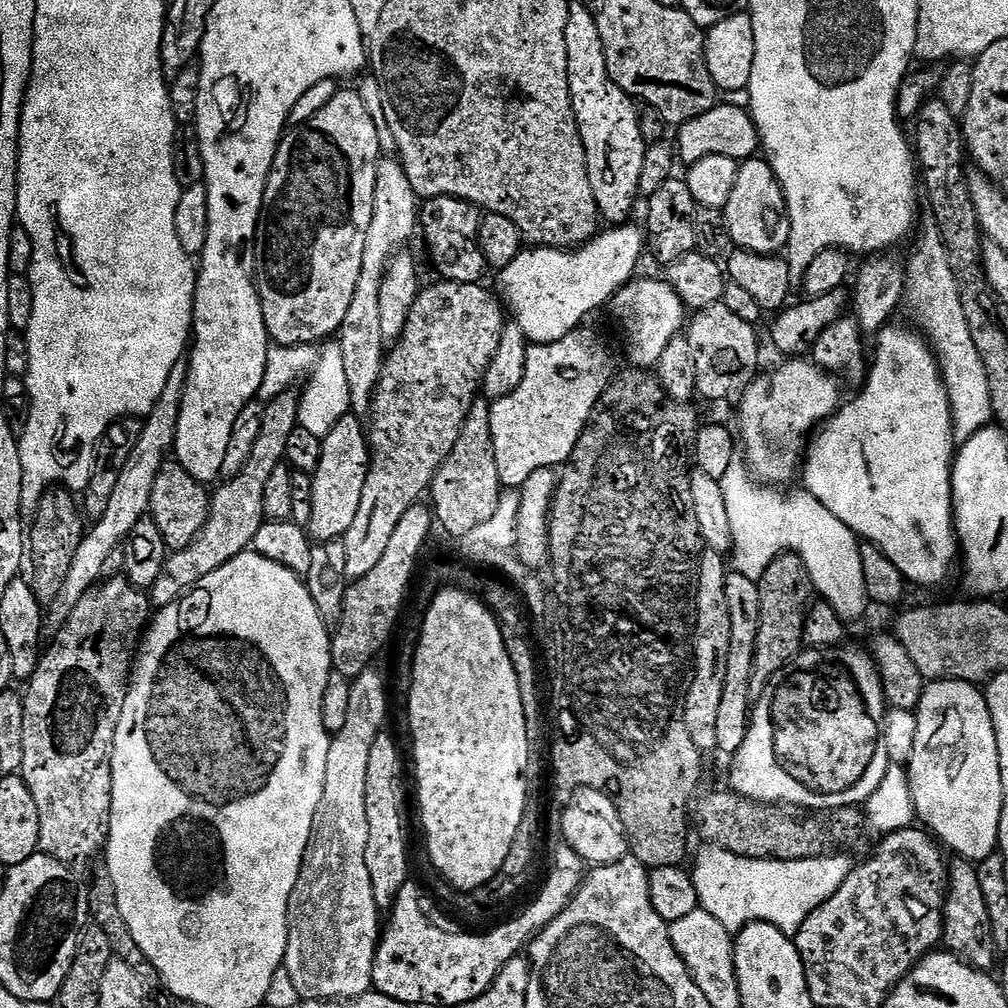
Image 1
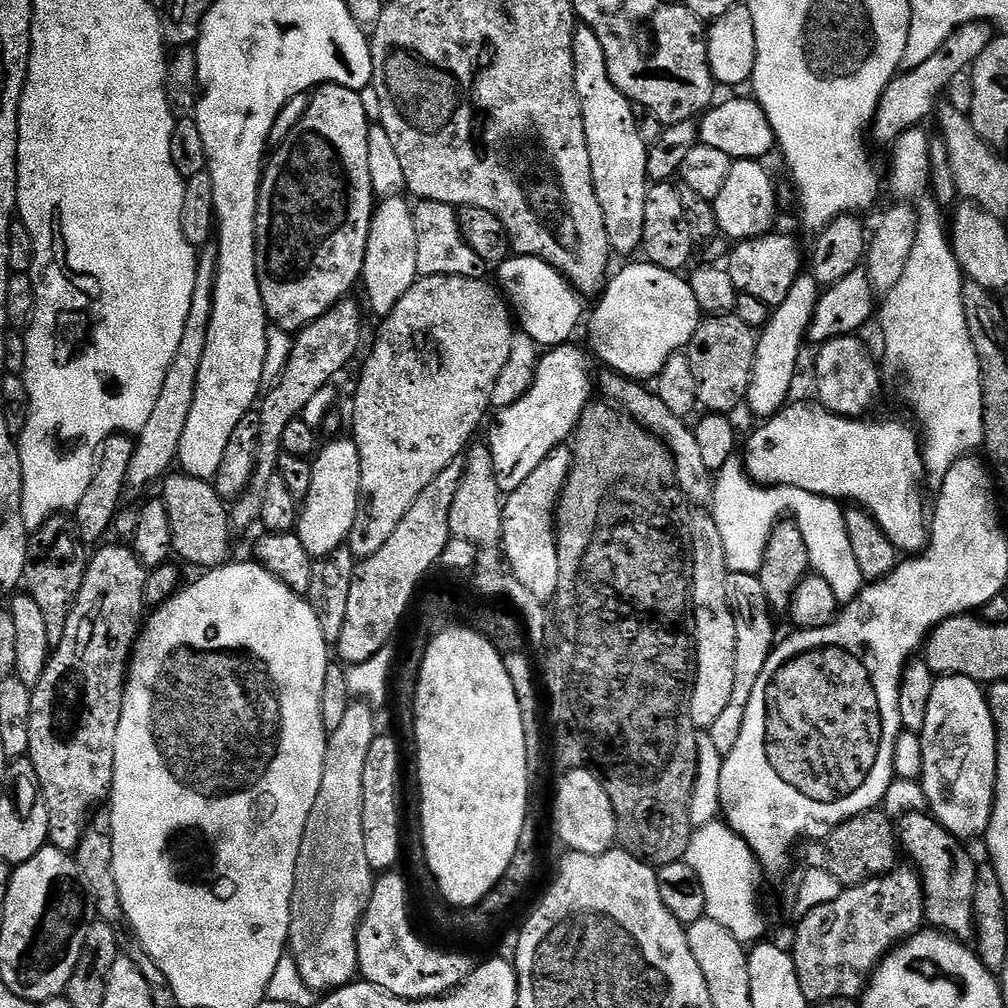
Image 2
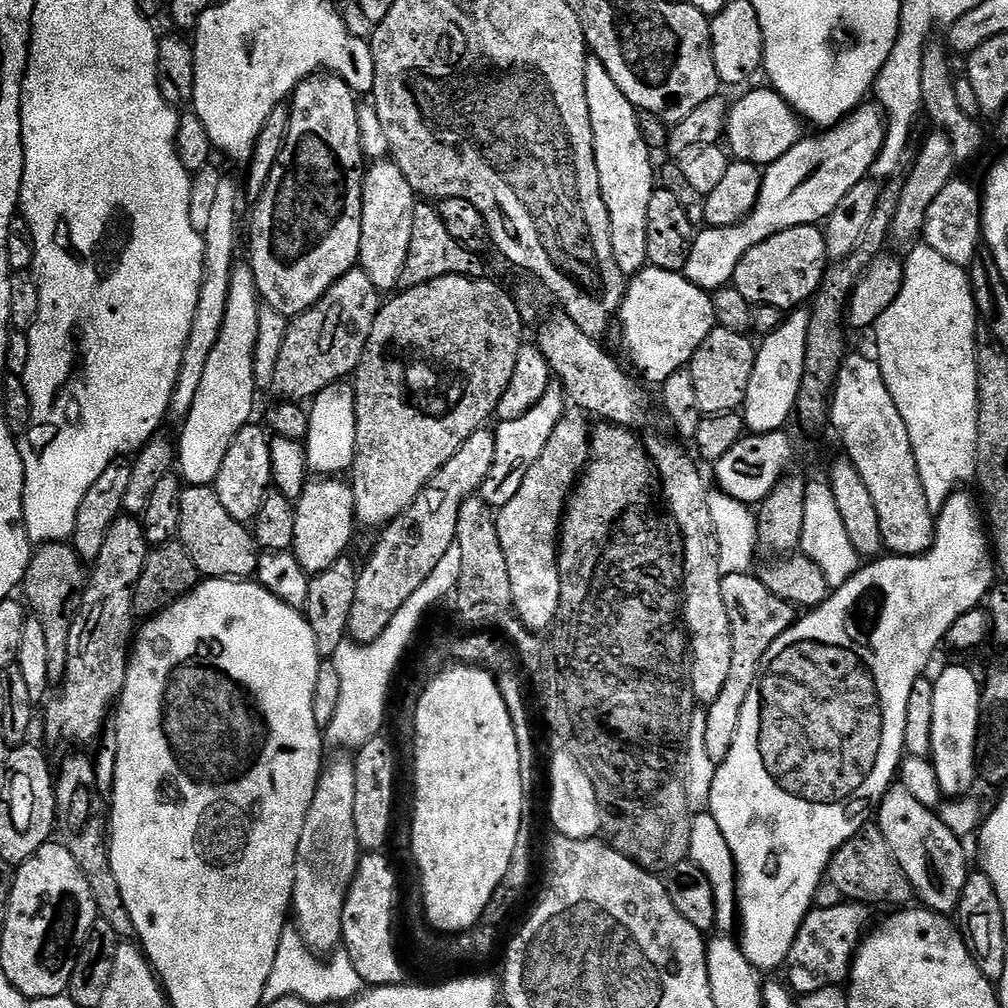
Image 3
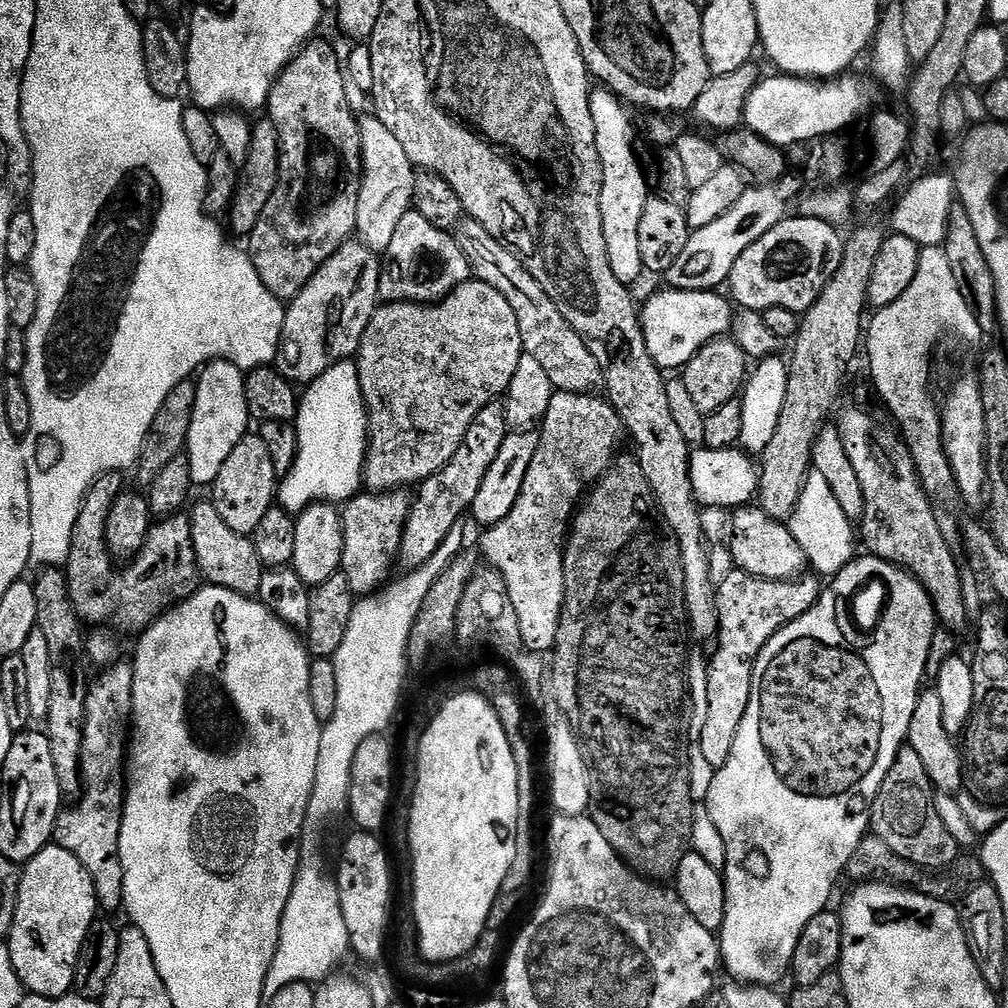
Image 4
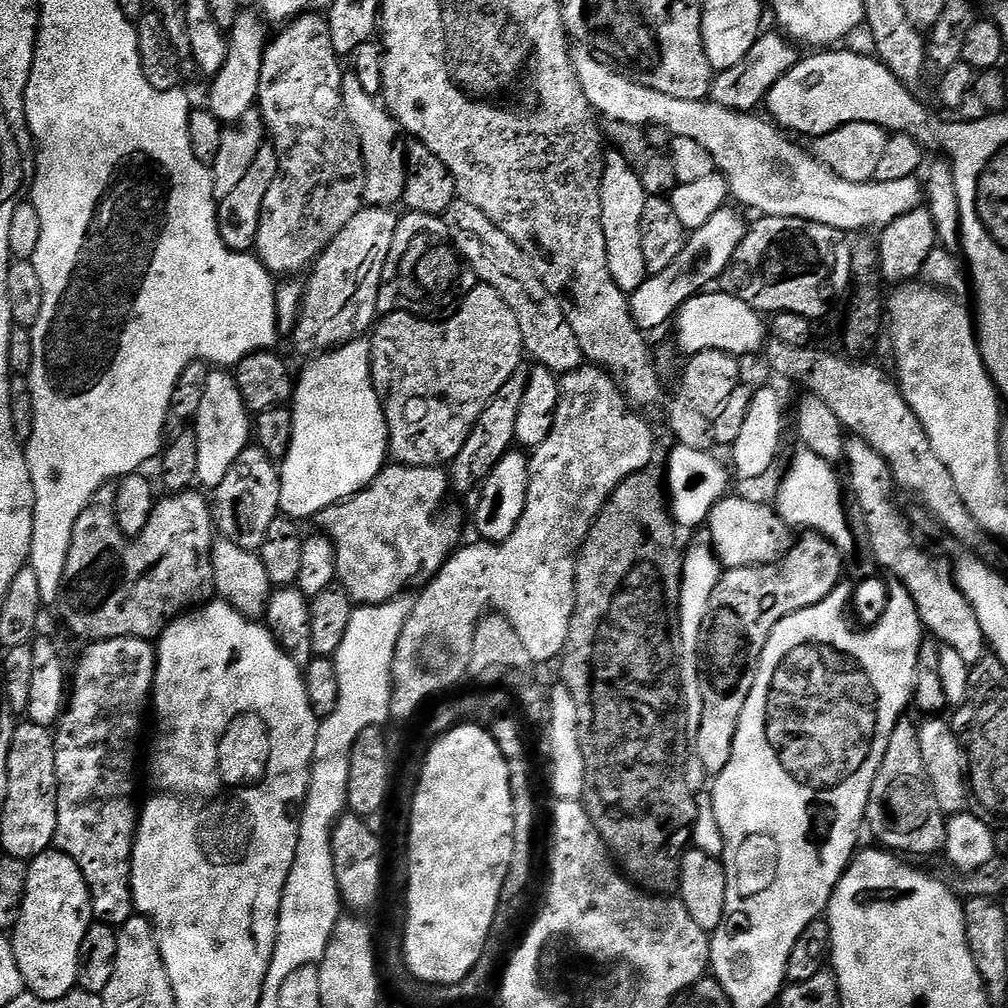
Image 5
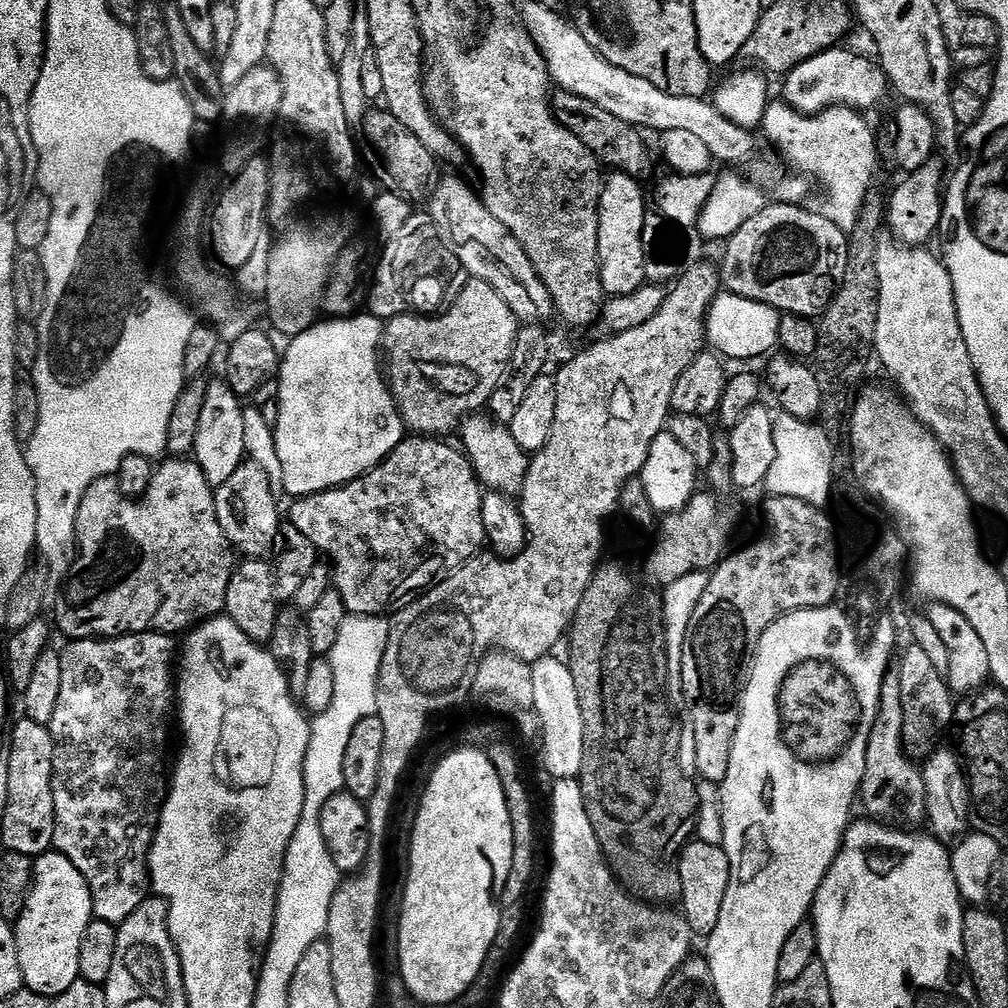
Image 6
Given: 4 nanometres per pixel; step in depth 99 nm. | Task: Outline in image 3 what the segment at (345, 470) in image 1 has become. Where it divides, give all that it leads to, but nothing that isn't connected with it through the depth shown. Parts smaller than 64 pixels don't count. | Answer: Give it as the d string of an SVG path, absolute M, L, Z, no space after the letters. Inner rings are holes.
M312 478L304 485L302 494L294 502L296 513L294 514L294 542L291 551L298 558L302 570L315 574L334 566L334 562L345 559L348 547L352 544L352 531L358 528L356 522L356 507L354 506L354 494L351 483L340 478Z

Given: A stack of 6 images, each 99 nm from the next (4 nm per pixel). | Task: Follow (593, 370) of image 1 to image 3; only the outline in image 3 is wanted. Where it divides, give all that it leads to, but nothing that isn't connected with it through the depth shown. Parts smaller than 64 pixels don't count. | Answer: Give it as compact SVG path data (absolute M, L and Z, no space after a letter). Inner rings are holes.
M550 386L546 394L542 394L542 400L522 418L502 420L495 425L496 453L494 454L494 466L490 466L490 474L484 480L478 493L481 500L487 502L489 508L499 510L518 494L518 486L522 486L522 478L526 478L526 470L546 450L546 442L550 442L550 434L554 434L554 426L566 415L566 397L559 387Z

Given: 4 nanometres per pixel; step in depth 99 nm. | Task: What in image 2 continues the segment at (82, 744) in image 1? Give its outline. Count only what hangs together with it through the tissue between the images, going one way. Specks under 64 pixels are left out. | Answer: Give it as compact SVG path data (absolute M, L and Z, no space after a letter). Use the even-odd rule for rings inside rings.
M105 543L91 553L82 590L78 590L78 598L70 610L62 642L54 645L46 670L32 689L30 702L30 746L26 759L34 766L40 793L46 802L48 844L69 854L75 853L84 826L97 807L95 804L99 800L107 801L112 791L114 742L118 738L118 722L122 718L124 685L128 679L132 650L146 619L144 591L148 585L149 569L127 543L111 543Z

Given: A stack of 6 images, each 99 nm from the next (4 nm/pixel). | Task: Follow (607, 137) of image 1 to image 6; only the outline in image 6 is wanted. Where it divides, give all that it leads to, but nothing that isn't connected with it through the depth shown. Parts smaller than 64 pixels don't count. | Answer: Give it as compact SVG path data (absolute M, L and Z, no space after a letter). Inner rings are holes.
M615 170L607 173L604 189L600 195L600 281L609 297L629 296L644 287L644 192L641 181L625 172Z

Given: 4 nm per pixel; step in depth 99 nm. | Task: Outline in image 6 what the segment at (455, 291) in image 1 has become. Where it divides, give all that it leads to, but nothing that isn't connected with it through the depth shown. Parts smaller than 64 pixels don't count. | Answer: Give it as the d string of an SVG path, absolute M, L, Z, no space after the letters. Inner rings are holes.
M469 279L458 302L443 314L409 314L387 321L384 330L383 355L386 357L386 379L392 397L400 407L404 427L420 438L448 438L461 427L462 421L476 413L491 400L494 390L503 384L510 372L512 352L521 323L506 306L502 294L481 280Z

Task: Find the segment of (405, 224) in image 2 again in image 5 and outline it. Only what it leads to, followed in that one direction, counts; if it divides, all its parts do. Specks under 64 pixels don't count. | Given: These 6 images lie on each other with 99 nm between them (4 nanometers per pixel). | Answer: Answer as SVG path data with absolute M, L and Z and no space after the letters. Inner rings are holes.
M352 74L345 75L342 82L342 102L346 118L350 118L364 155L365 201L372 206L396 206L396 203L399 205L404 198L404 187L408 184L408 170L405 153L396 145L398 125L392 113L369 92L367 83L361 77L359 80Z

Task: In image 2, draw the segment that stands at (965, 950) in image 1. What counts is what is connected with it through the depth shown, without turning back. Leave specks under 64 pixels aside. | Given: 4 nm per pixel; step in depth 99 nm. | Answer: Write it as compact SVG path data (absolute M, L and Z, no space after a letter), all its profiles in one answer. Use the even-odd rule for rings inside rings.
M921 810L919 812L905 812L898 820L898 844L904 852L909 856L911 863L914 865L917 872L920 874L920 884L924 887L924 919L937 932L943 932L961 942L968 942L974 936L974 882L976 881L976 869L978 867L977 861L972 861L972 856L968 852L964 852L965 845L961 843L957 837L949 834L944 827L941 826L935 818L927 811Z

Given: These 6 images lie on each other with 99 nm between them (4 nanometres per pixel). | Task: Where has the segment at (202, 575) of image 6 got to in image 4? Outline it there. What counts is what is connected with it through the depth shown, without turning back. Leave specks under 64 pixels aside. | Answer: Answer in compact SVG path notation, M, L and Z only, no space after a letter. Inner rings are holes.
M107 472L93 482L92 489L86 494L78 522L74 522L66 575L70 600L85 625L111 626L121 633L143 634L165 612L189 600L201 588L202 577L192 541L192 522L184 514L153 523L148 540L135 560L125 567L128 568L125 572L116 572L117 565L108 553L104 531L110 506L114 506L114 498L118 498L125 487L122 477L120 472Z

